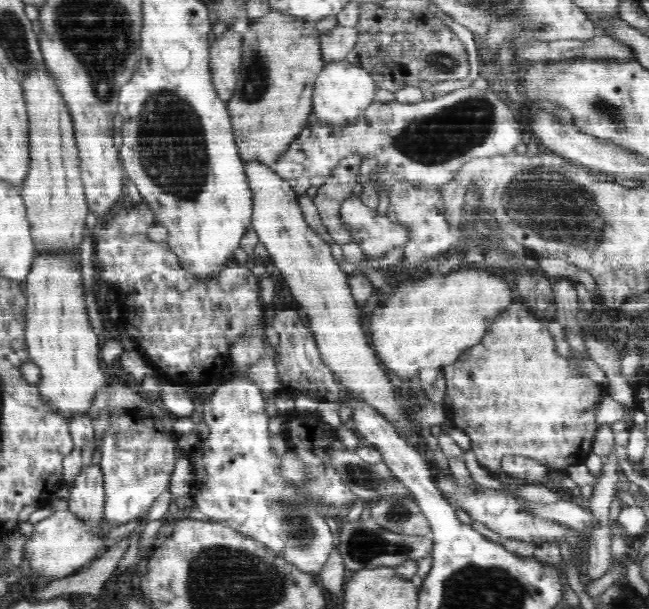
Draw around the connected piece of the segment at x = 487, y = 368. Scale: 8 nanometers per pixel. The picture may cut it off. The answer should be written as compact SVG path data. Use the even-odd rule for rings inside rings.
M512 302L491 321L490 330L482 337L482 342L464 350L458 360L443 371L446 396L442 404L446 420L469 436L469 449L477 463L493 475L501 472L502 460L508 454L534 458L548 468L566 469L584 464L598 430L596 408L603 396L602 388L598 387L597 380L576 375L568 359L556 352L548 326L530 312L522 303Z

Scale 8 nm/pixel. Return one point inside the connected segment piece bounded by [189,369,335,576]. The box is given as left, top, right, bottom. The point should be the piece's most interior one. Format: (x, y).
(238, 483)

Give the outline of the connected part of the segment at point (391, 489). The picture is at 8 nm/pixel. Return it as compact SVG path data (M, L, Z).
M343 448L331 454L331 467L338 473L340 480L360 498L374 502L392 495L412 497L411 490L391 473L387 464L380 461L369 464L360 459L356 451Z

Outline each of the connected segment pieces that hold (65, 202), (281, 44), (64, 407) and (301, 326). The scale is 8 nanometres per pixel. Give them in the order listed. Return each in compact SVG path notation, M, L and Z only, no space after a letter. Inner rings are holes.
M44 59L26 73L22 82L29 119L30 180L26 180L26 188L20 191L30 223L31 237L36 252L76 250L82 242L89 208L81 180L73 116L61 95L55 74L47 68Z
M271 10L250 22L243 34L241 70L235 94L227 101L227 108L234 140L244 164L258 162L273 168L293 140L309 126L309 119L313 115L314 84L326 64L322 59L320 32L315 23Z
M35 256L33 260L32 270L29 272L29 276L26 278L26 288L24 288L24 295L27 298L27 309L26 309L26 327L25 327L25 341L28 349L28 354L30 360L40 368L41 378L37 384L39 394L42 395L42 400L46 403L47 408L53 412L53 414L60 414L63 418L70 421L74 416L82 416L82 412L86 412L92 404L92 398L94 394L106 386L106 380L108 380L108 375L110 373L104 374L100 370L100 340L98 339L98 334L94 332L92 324L88 319L88 310L86 309L86 299L82 296L82 272L78 271L78 266L75 266L74 262L71 262L69 258L64 256Z
M282 310L273 316L272 327L278 332L280 338L280 358L276 362L276 369L280 375L280 388L274 395L284 394L290 399L296 399L300 394L309 396L318 401L338 401L344 398L345 388L338 382L334 372L322 362L318 347L305 317L296 310Z

